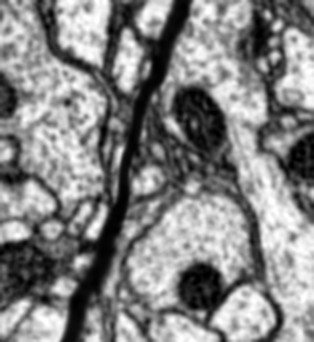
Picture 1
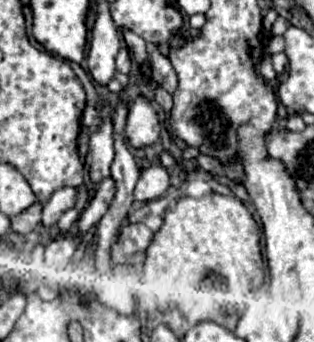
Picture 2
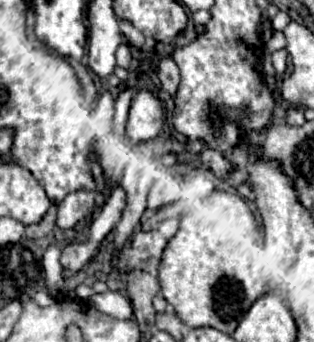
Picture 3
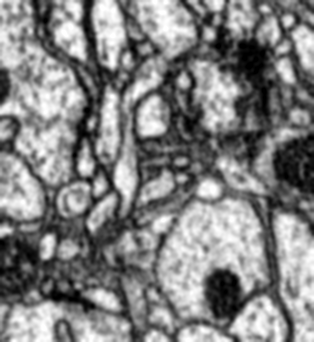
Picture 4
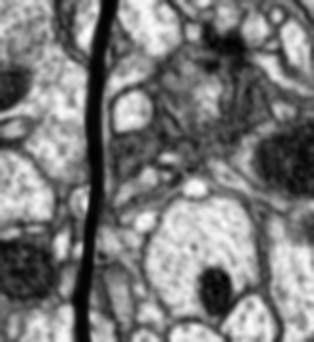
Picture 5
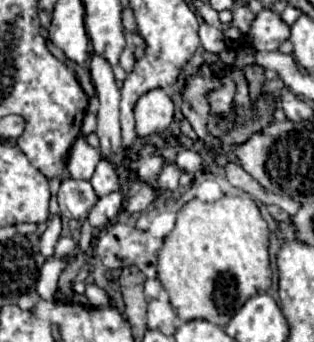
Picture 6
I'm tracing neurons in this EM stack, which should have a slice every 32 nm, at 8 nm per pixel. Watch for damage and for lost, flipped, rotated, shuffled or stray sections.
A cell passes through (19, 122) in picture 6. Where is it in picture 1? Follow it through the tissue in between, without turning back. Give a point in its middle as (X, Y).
(0, 152)

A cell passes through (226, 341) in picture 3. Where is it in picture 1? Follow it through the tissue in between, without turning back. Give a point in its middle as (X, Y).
(174, 331)

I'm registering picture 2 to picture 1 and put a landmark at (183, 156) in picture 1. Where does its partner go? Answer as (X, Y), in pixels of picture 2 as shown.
(190, 159)

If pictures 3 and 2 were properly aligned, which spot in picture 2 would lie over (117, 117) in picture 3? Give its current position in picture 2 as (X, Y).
(117, 119)

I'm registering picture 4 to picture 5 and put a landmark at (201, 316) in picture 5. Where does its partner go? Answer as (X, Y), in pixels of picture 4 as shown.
(208, 317)

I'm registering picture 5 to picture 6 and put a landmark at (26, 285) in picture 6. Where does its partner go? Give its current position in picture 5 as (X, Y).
(44, 288)

